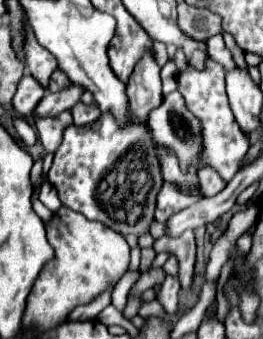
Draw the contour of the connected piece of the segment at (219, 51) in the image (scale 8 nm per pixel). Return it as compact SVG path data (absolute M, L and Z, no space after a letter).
M214 35L214 37L210 37L210 39L206 41L206 45L208 45L208 55L210 55L214 61L218 61L220 65L224 65L226 71L232 71L232 67L236 67L230 49L224 45L222 35Z

